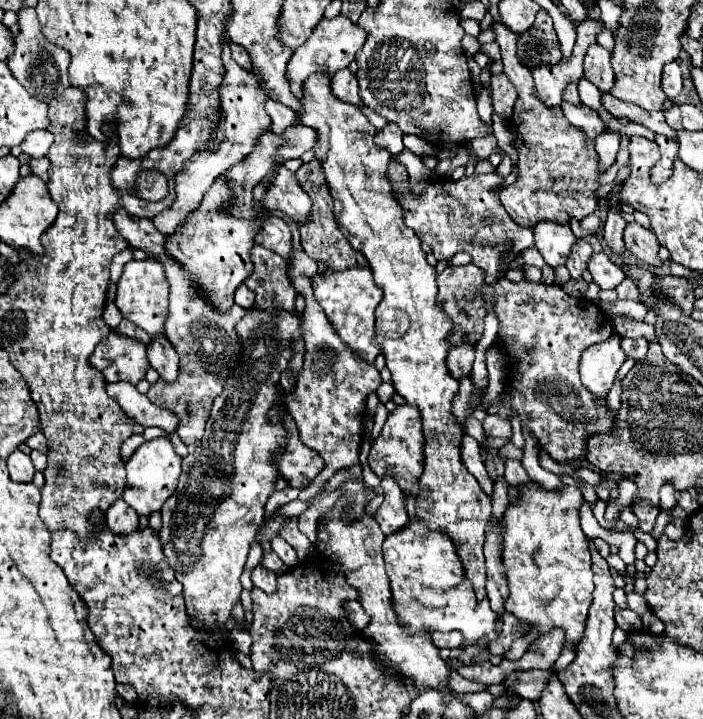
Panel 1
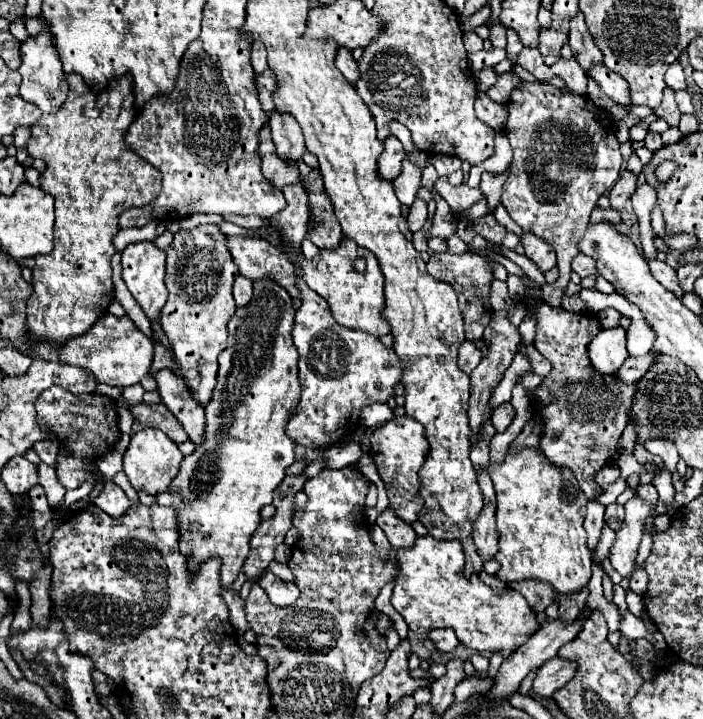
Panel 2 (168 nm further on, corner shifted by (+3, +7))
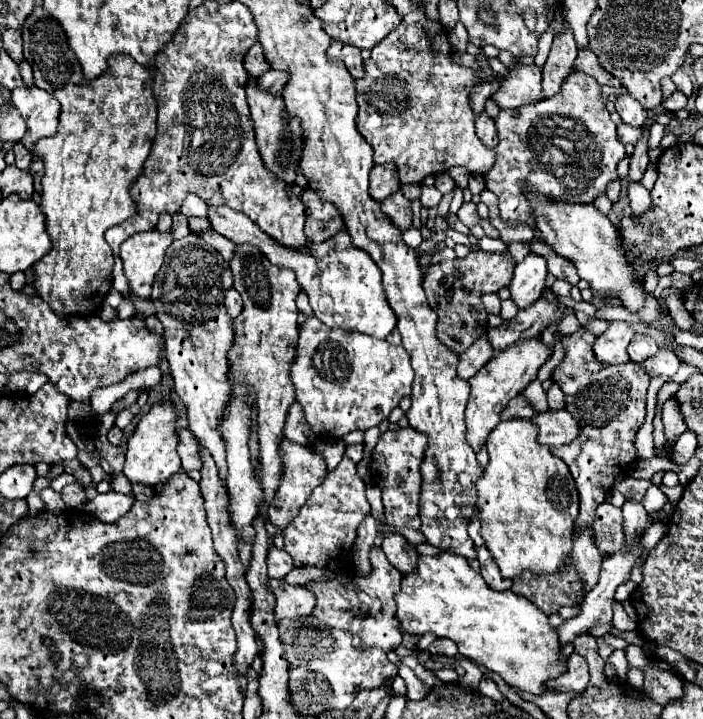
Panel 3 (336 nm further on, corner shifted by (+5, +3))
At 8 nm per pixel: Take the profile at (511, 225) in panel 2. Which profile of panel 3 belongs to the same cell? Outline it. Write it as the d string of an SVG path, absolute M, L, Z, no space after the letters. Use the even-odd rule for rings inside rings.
M534 240L524 242L524 244L529 247L531 252L537 252L537 254L541 254L543 258L547 258L549 272L551 272L555 278L567 280L567 282L571 282L573 286L577 286L577 282L579 282L579 274L577 274L575 266L573 266L567 258L555 254L547 244L539 244L539 242L535 242Z

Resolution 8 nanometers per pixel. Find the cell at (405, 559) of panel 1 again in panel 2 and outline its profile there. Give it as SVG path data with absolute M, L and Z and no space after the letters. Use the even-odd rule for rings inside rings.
M433 536L417 538L413 548L397 552L399 574L391 604L413 632L453 628L463 646L477 652L499 652L503 658L509 658L511 652L539 630L537 614L515 590L503 590L497 594L476 574L467 580L463 576L463 562L465 554L459 540L445 542L435 540Z

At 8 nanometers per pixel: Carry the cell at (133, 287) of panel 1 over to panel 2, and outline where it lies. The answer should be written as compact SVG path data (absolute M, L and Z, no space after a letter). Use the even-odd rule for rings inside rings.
M153 242L127 244L121 252L123 280L141 304L149 320L157 320L161 306L165 306L165 252Z

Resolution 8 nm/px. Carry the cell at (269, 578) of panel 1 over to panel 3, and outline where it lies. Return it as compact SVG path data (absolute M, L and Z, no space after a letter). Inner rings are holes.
M269 580L267 588L273 592L277 606L275 618L293 618L307 616L315 608L315 596L303 586L289 586L283 580Z

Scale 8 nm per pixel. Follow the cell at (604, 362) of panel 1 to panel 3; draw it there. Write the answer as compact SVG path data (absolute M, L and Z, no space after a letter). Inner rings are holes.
M611 322L607 332L601 334L595 344L593 352L601 364L625 364L629 360L627 344L635 336L635 330L627 322Z

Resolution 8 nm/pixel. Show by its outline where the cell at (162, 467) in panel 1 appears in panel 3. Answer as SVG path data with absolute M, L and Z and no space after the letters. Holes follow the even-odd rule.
M157 404L153 406L137 424L135 432L131 434L127 442L125 452L125 468L123 474L133 484L145 484L145 486L161 486L165 484L173 474L177 474L183 466L179 462L177 454L177 432L175 432L175 410L171 404Z

